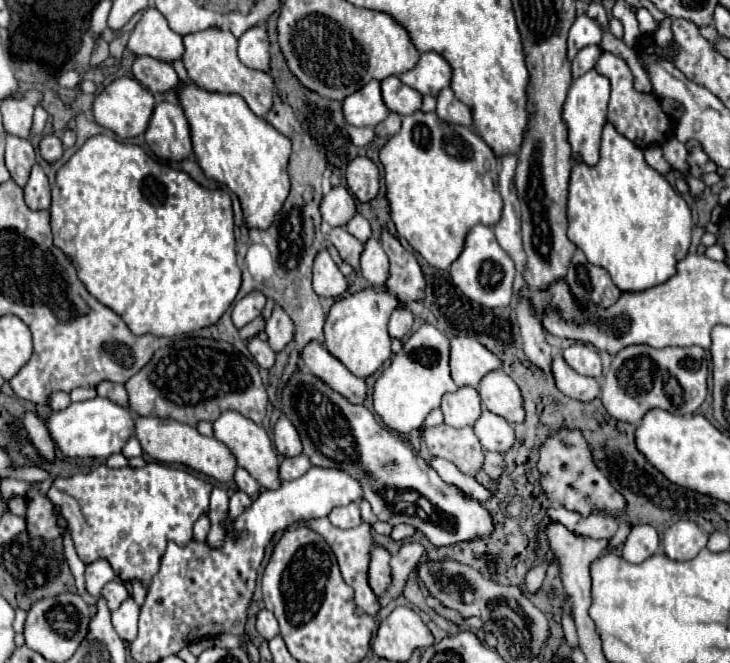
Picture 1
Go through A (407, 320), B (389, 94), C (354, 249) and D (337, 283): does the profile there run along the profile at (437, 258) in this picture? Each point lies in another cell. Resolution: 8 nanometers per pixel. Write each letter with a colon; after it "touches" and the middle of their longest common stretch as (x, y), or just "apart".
A: apart
B: touches (411, 113)
C: apart
D: apart

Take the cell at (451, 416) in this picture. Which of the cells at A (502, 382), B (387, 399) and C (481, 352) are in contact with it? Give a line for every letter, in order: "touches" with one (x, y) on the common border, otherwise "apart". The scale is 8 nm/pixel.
A: touches (480, 398)
B: touches (446, 393)
C: touches (469, 385)

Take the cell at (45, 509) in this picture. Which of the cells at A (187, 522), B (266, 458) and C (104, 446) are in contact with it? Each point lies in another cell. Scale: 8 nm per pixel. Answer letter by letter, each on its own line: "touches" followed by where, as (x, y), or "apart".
A: touches (50, 500)
B: apart
C: apart

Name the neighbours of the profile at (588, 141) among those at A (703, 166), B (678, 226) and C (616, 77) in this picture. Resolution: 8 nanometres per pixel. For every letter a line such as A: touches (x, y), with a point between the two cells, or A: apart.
A: apart
B: touches (598, 152)
C: touches (609, 89)

